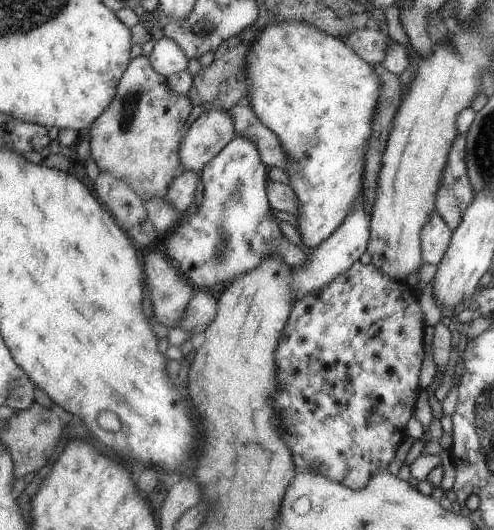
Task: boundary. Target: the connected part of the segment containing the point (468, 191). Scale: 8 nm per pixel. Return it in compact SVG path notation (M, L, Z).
M459 133L449 148L445 170L439 176L439 190L435 194L437 214L447 222L452 231L461 224L463 212L474 197L473 186L467 174L465 148L467 148L467 133Z

